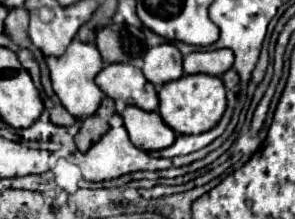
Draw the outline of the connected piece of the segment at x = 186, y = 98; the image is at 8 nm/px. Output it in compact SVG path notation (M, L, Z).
M182 75L176 81L170 81L158 89L160 99L160 117L168 127L172 127L176 133L184 135L198 135L204 131L210 131L226 109L226 89L220 77L212 75Z

